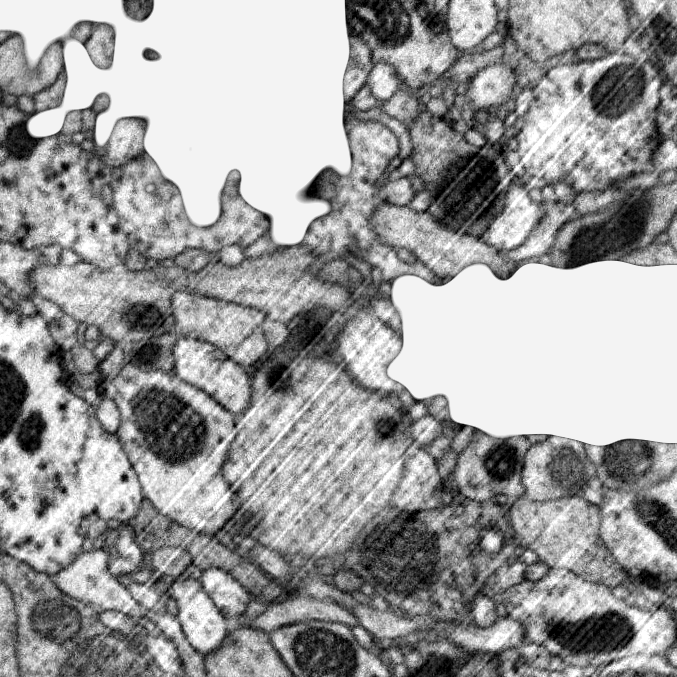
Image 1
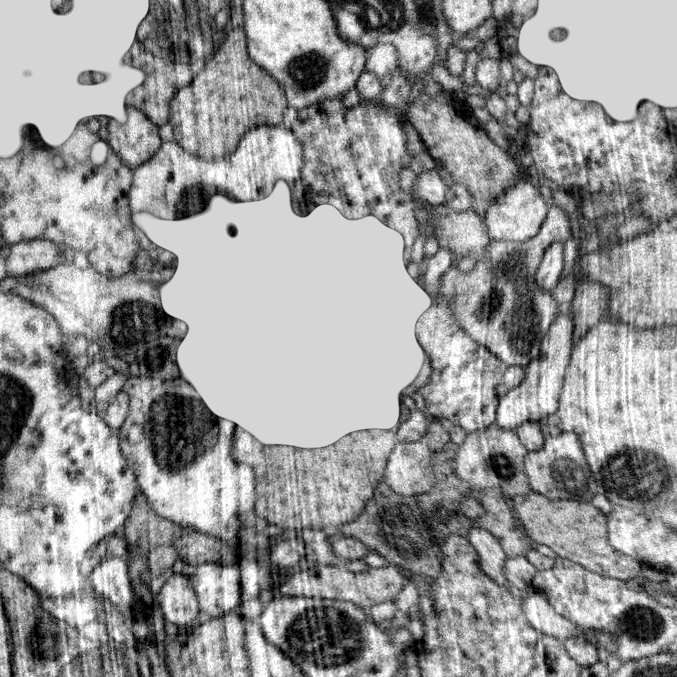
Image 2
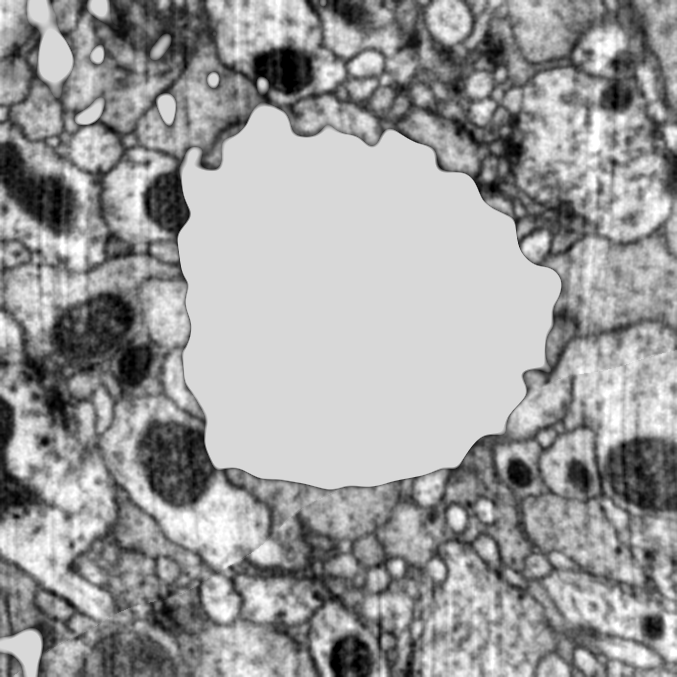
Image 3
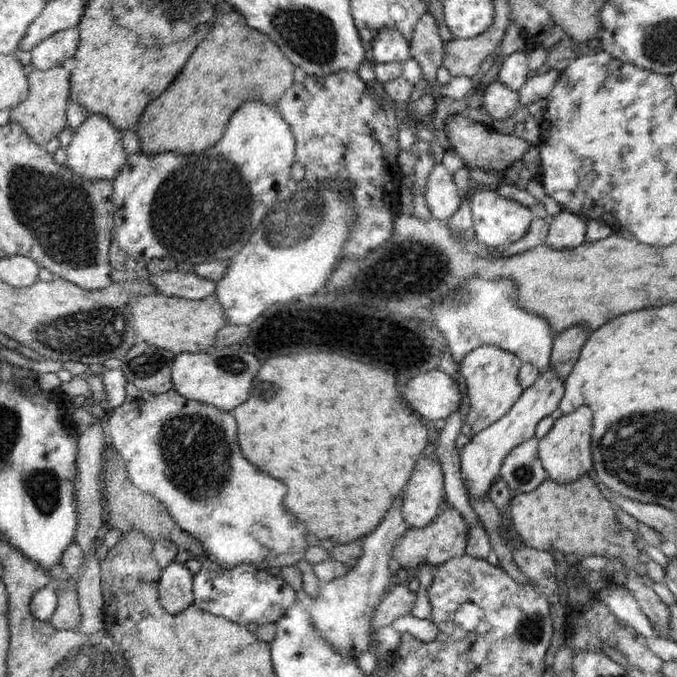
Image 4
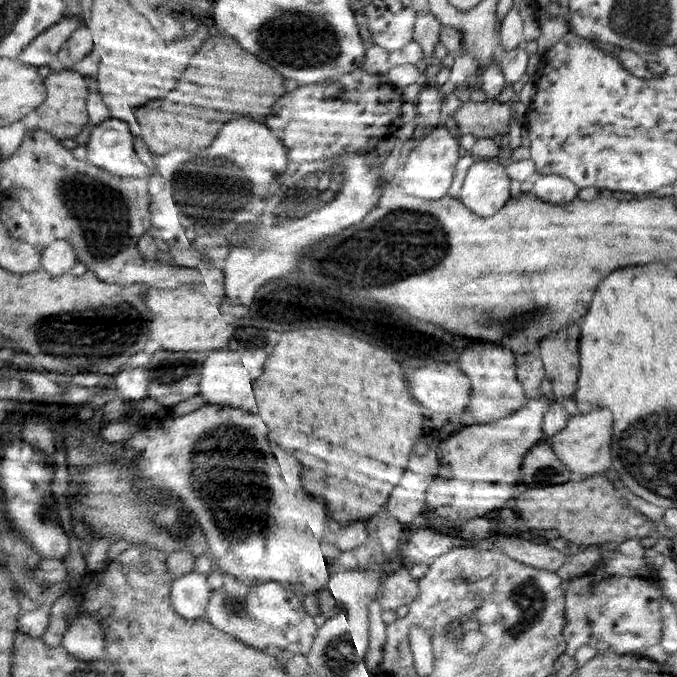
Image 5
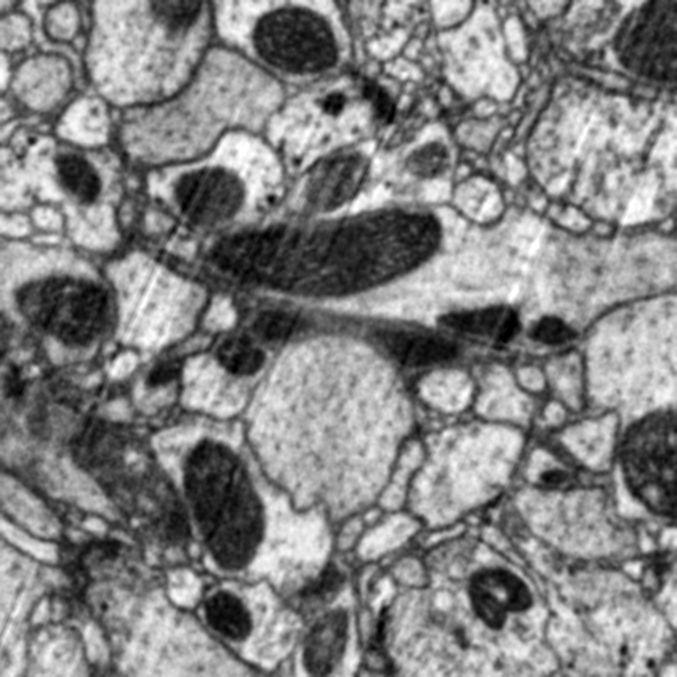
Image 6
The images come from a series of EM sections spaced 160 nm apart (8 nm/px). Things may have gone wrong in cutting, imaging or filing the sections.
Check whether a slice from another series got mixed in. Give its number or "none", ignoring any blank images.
none

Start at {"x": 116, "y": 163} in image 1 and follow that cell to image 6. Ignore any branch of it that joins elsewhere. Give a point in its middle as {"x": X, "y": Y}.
{"x": 85, "y": 124}

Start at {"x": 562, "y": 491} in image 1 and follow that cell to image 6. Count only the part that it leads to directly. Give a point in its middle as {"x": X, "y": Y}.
{"x": 589, "y": 444}

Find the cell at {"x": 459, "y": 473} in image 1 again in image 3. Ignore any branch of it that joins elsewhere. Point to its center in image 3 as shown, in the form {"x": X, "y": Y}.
{"x": 518, "y": 465}

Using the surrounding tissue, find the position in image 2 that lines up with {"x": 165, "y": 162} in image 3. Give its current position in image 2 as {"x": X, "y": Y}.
{"x": 187, "y": 167}

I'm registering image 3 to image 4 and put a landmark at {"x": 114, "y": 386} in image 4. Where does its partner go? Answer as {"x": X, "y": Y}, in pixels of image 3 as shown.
{"x": 104, "y": 395}

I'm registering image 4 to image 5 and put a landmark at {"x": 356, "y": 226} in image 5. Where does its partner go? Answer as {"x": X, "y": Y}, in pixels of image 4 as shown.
{"x": 361, "y": 244}

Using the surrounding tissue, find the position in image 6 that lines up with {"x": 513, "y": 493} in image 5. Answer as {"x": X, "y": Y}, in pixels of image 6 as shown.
{"x": 505, "y": 487}

